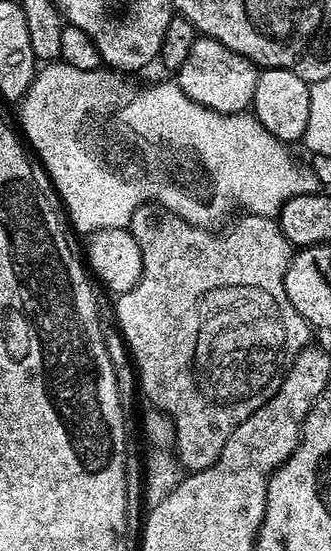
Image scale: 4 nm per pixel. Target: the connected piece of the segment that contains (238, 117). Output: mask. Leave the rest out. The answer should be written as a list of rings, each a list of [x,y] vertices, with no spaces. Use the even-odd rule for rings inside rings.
[[[61,60],[47,62],[35,73],[28,92],[20,99],[20,105],[17,107],[17,109],[19,108],[18,114],[22,117],[23,131],[21,130],[21,133],[24,138],[24,133],[26,133],[27,139],[25,138],[25,141],[28,143],[29,149],[33,151],[36,158],[36,153],[38,153],[39,159],[37,158],[37,161],[40,166],[40,161],[42,161],[43,168],[50,173],[50,178],[54,181],[55,186],[53,189],[64,207],[64,214],[69,225],[71,227],[74,225],[76,229],[83,230],[83,235],[89,236],[94,230],[98,229],[129,227],[131,216],[147,204],[157,204],[168,208],[173,214],[188,220],[188,224],[193,226],[214,228],[217,227],[217,222],[229,212],[230,202],[235,202],[240,208],[239,211],[248,214],[274,216],[292,196],[315,193],[314,171],[310,169],[309,165],[302,163],[301,166],[294,159],[293,152],[290,151],[293,149],[287,143],[276,140],[276,136],[272,136],[272,132],[268,132],[264,128],[264,124],[260,124],[260,120],[254,117],[253,113],[221,114],[220,112],[212,112],[212,108],[204,108],[204,104],[196,104],[196,100],[184,96],[184,92],[179,88],[177,81],[174,80],[154,82],[151,86],[137,86],[136,83],[129,82],[126,78],[129,77],[125,73],[113,68],[81,70],[80,68],[72,68],[72,64]]]

